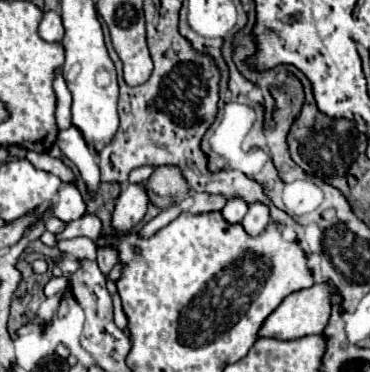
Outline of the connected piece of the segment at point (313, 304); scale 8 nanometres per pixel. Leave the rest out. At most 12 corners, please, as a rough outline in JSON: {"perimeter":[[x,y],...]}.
{"perimeter":[[314,283],[290,293],[258,337],[322,333],[334,287]]}

